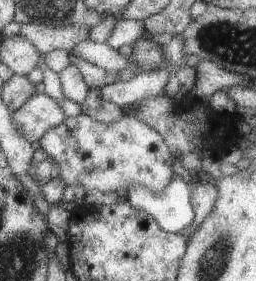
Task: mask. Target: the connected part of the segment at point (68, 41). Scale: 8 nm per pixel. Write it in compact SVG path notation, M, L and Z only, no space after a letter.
M23 23L19 35L28 38L35 48L42 54L61 49L71 52L82 40L89 39L90 28L85 25L67 25L62 27L50 27L41 23Z

